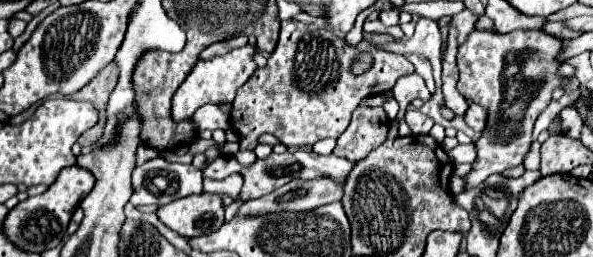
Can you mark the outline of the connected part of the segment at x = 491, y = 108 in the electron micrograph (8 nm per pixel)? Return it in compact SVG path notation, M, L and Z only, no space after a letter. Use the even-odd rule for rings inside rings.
M476 28L468 34L466 42L458 46L456 66L460 78L456 88L466 100L480 104L488 114L486 128L474 142L478 158L474 160L472 170L464 176L464 190L478 186L492 174L522 164L532 142L534 120L550 104L552 92L556 88L566 88L570 82L570 78L558 74L560 50L560 38L538 30L514 30L500 34Z

